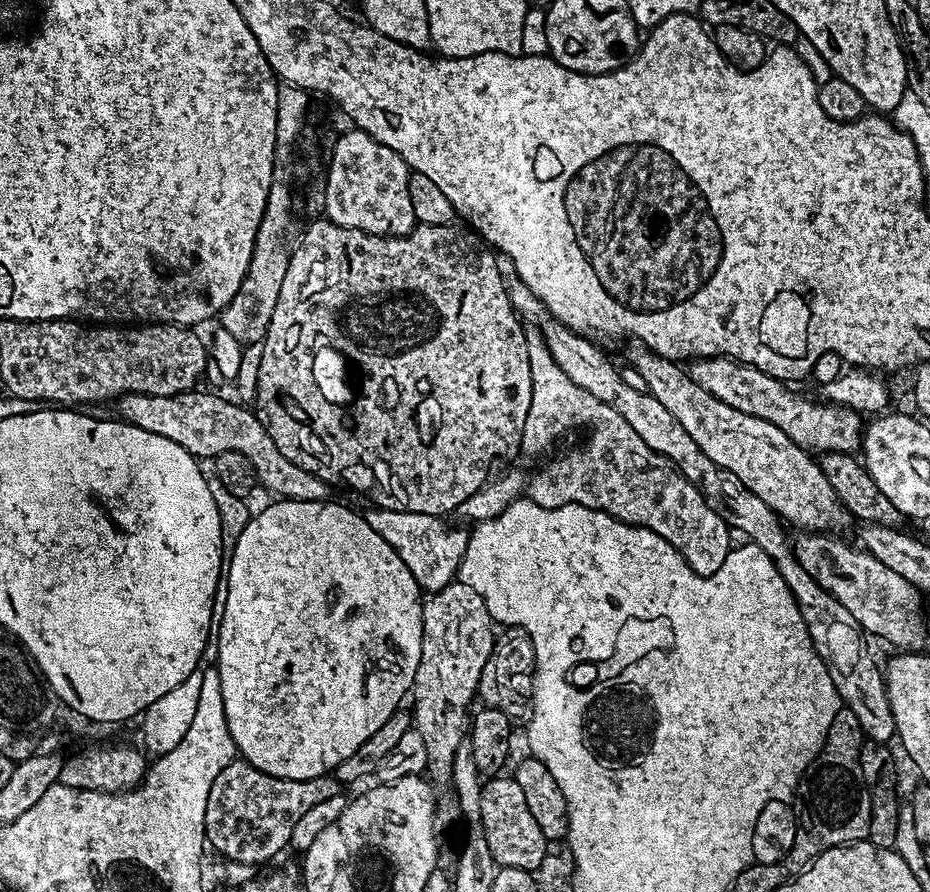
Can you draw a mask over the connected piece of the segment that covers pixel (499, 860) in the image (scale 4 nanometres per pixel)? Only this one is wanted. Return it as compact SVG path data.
M500 774L489 779L480 789L480 821L486 834L486 842L490 842L490 854L500 868L526 868L533 870L542 862L547 852L549 840L538 830L538 822L534 822L534 814L530 814L530 806L526 806L526 797L522 794L522 786L518 786L515 778Z

